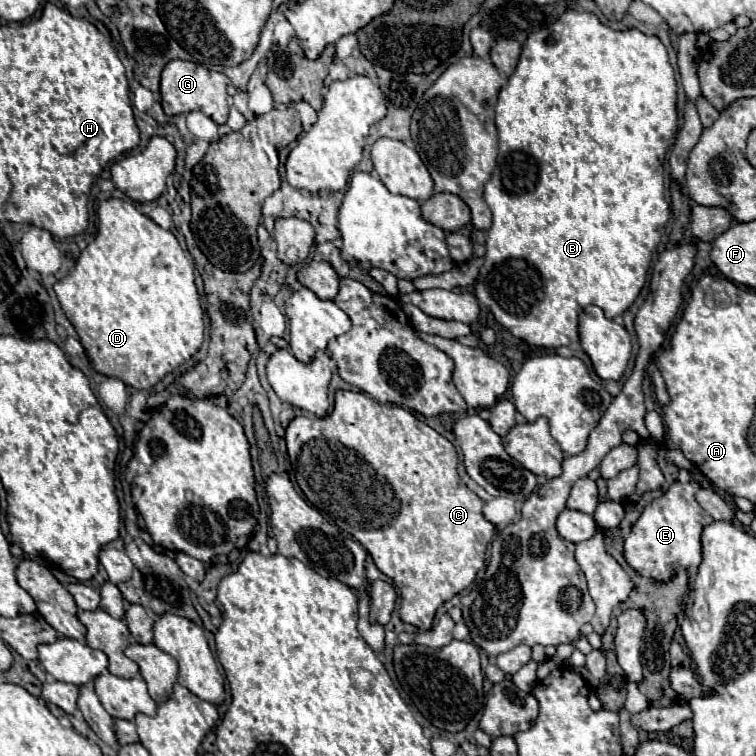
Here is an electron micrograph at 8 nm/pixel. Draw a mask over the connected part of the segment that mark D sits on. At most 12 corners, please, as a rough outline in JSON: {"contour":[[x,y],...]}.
{"contour":[[130,201],[54,285],[94,369],[150,389],[200,349],[194,265]]}

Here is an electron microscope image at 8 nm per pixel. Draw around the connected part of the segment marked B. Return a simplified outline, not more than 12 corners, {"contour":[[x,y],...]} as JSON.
{"contour":[[564,11],[496,103],[476,297],[622,315],[670,217],[666,47]]}

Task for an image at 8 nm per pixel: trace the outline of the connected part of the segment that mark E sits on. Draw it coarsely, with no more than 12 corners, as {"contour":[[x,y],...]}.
{"contour":[[696,481],[672,483],[624,541],[640,575],[696,577],[714,519]]}

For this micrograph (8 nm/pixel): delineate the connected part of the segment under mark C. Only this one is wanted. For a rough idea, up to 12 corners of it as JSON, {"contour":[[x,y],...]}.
{"contour":[[336,391],[296,417],[306,499],[400,589],[400,619],[482,569],[496,529],[454,445]]}

